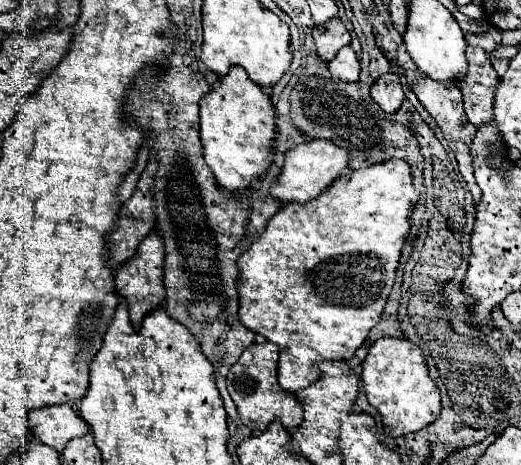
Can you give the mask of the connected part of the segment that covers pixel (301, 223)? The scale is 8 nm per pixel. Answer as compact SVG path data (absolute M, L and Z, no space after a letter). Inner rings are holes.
M387 159L383 163L375 163L367 169L361 171L351 171L349 175L341 175L335 185L331 185L331 189L327 189L325 193L321 193L317 199L311 199L307 203L287 203L283 205L283 209L267 223L267 231L263 233L263 237L259 237L247 253L243 253L243 257L239 257L239 319L241 323L251 329L253 333L263 335L265 339L273 341L275 345L279 345L279 383L285 391L299 391L307 385L311 385L313 381L319 379L319 363L321 361L347 361L355 355L355 351L365 343L369 331L379 323L385 301L391 293L393 281L395 281L395 271L401 259L401 251L403 245L407 241L409 229L411 229L411 211L415 207L415 203L419 201L419 193L413 187L413 179L411 179L411 167L405 159Z

